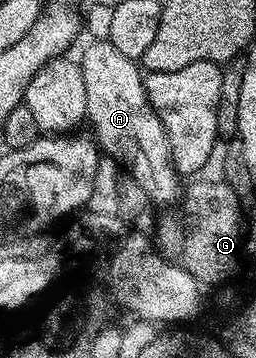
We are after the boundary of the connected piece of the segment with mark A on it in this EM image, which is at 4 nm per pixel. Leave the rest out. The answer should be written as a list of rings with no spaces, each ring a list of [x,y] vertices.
[[[93,39],[88,43],[85,54],[79,57],[79,64],[87,91],[85,116],[88,124],[93,124],[92,136],[96,144],[123,167],[155,203],[171,200],[177,193],[179,174],[169,159],[163,123],[159,123],[145,94],[145,79],[138,62],[127,59],[127,55],[119,55],[108,40]]]

